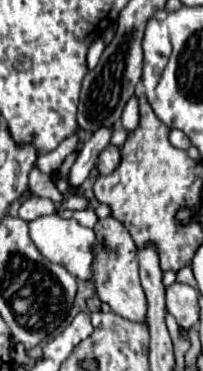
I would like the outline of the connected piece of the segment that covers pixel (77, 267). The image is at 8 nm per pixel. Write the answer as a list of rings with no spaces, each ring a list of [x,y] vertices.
[[[51,214],[51,216],[39,216],[39,218],[29,222],[29,236],[31,236],[33,244],[37,246],[37,250],[49,262],[61,264],[75,278],[91,282],[91,278],[93,278],[91,264],[93,264],[93,258],[95,258],[95,250],[99,246],[99,240],[97,240],[97,236],[95,236],[95,232],[91,228],[81,226],[77,220],[63,220],[57,214]]]

